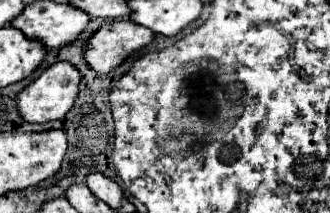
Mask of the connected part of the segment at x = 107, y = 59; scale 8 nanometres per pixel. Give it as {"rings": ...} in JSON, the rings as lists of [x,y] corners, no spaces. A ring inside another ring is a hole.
{"rings":[[[130,19],[106,21],[90,35],[84,49],[84,59],[96,73],[116,69],[130,53],[152,43],[152,31],[132,23]]]}

